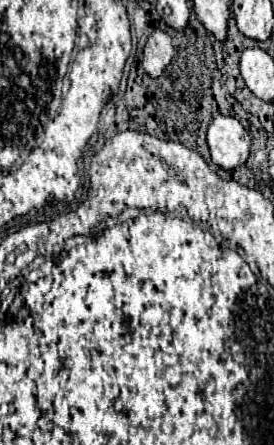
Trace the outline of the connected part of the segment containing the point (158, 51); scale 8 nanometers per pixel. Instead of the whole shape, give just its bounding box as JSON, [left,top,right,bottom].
[143,30,173,78]

